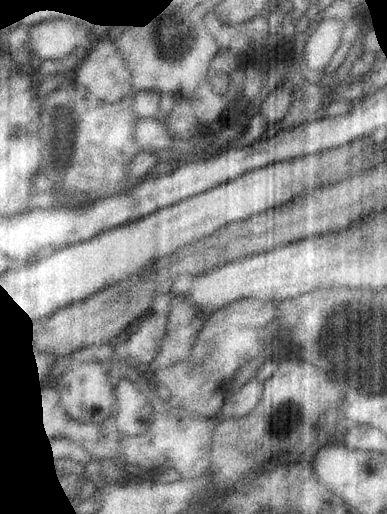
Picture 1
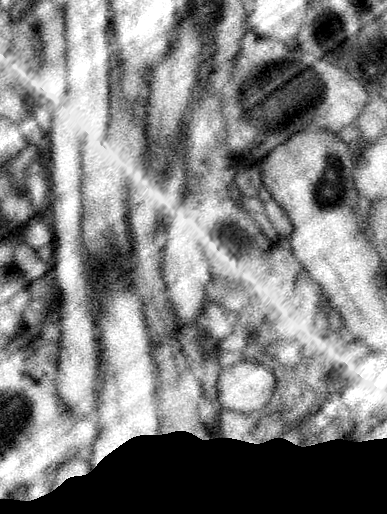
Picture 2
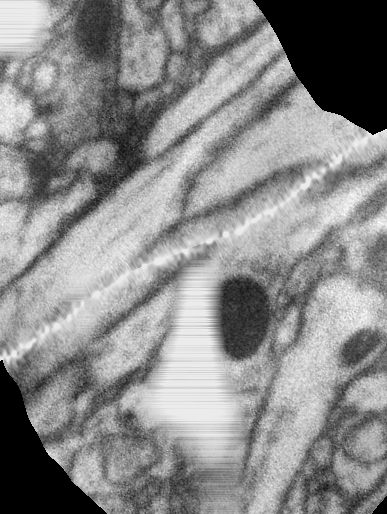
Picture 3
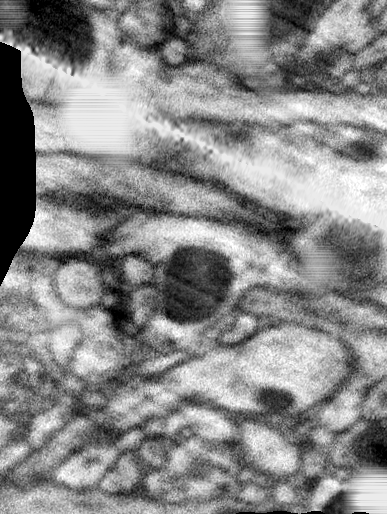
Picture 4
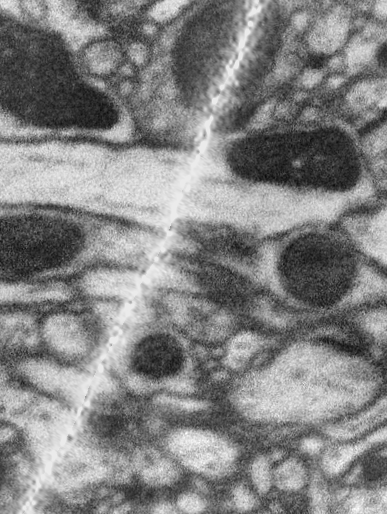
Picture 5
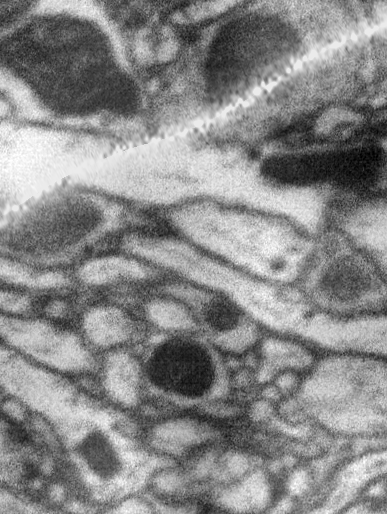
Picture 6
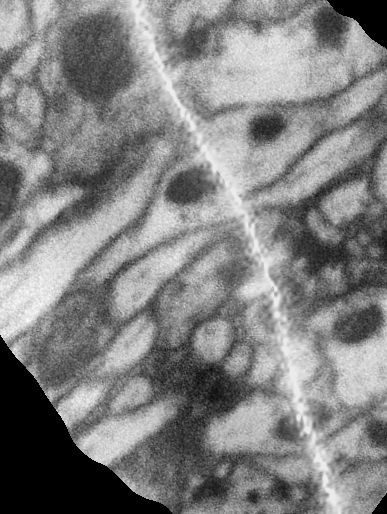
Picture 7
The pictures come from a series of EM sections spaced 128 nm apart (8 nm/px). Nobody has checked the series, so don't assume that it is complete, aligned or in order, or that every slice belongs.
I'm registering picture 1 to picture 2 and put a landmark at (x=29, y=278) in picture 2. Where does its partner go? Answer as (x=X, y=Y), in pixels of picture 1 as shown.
(x=133, y=152)

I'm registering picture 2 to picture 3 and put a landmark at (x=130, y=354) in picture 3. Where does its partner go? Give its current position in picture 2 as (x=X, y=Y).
(x=200, y=349)

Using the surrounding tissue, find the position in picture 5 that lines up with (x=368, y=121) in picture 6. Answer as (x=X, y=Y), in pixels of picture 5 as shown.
(x=333, y=104)

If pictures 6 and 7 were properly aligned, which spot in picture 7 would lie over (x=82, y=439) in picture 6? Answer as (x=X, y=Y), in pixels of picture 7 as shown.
(x=274, y=440)

